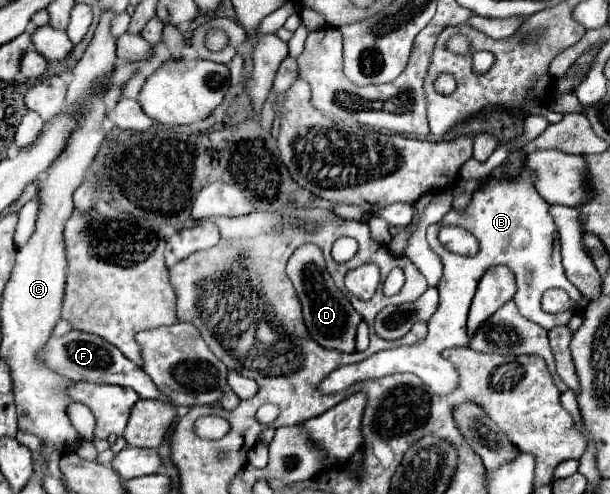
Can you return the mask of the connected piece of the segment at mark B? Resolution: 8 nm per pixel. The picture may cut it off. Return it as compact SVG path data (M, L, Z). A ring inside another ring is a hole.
M523 166L515 178L491 178L483 188L479 188L473 194L473 200L463 214L451 210L449 214L445 214L445 218L441 218L441 222L427 228L427 240L431 244L431 250L439 254L445 266L443 278L437 286L439 308L429 322L429 334L427 334L427 342L433 350L441 352L445 348L469 346L467 328L465 328L467 312L479 280L491 266L509 266L513 270L517 284L513 300L525 318L533 320L545 330L551 330L555 326L565 326L571 320L571 316L575 314L573 310L547 314L541 308L541 296L549 288L563 288L573 304L581 300L581 292L567 280L565 270L561 266L559 234L553 216L549 212L549 206L551 204L547 204L537 194L537 188L533 186L533 174L529 174L529 170L525 170ZM441 226L461 226L467 232L471 232L479 240L479 252L475 256L459 256L449 250L441 250L441 242L437 238Z

